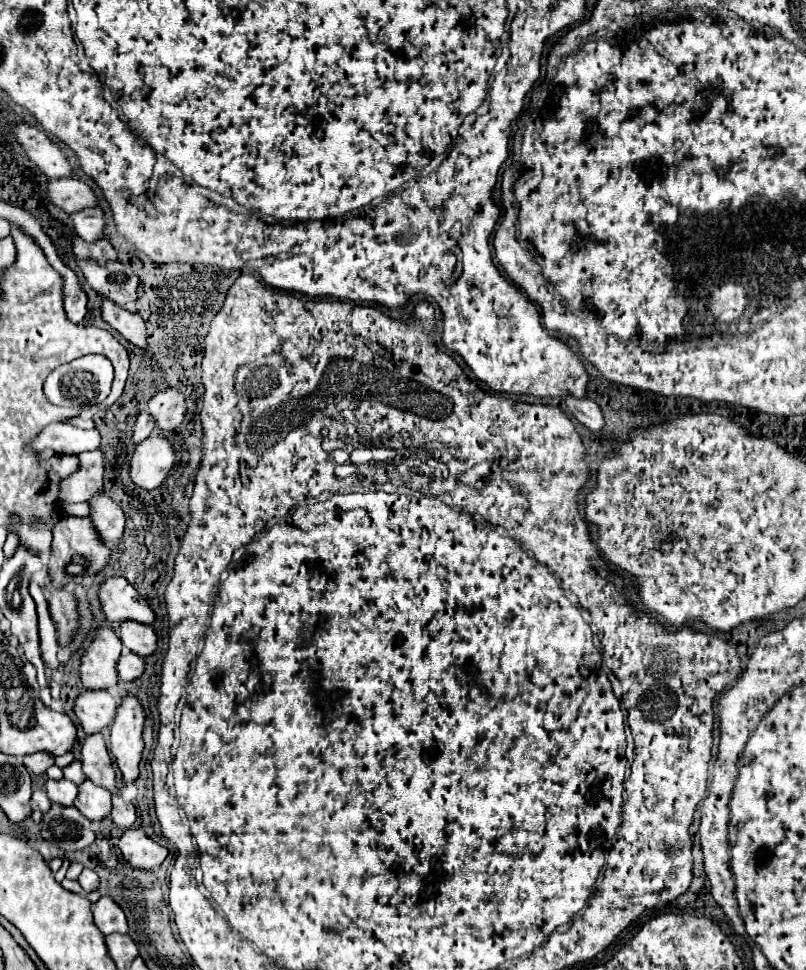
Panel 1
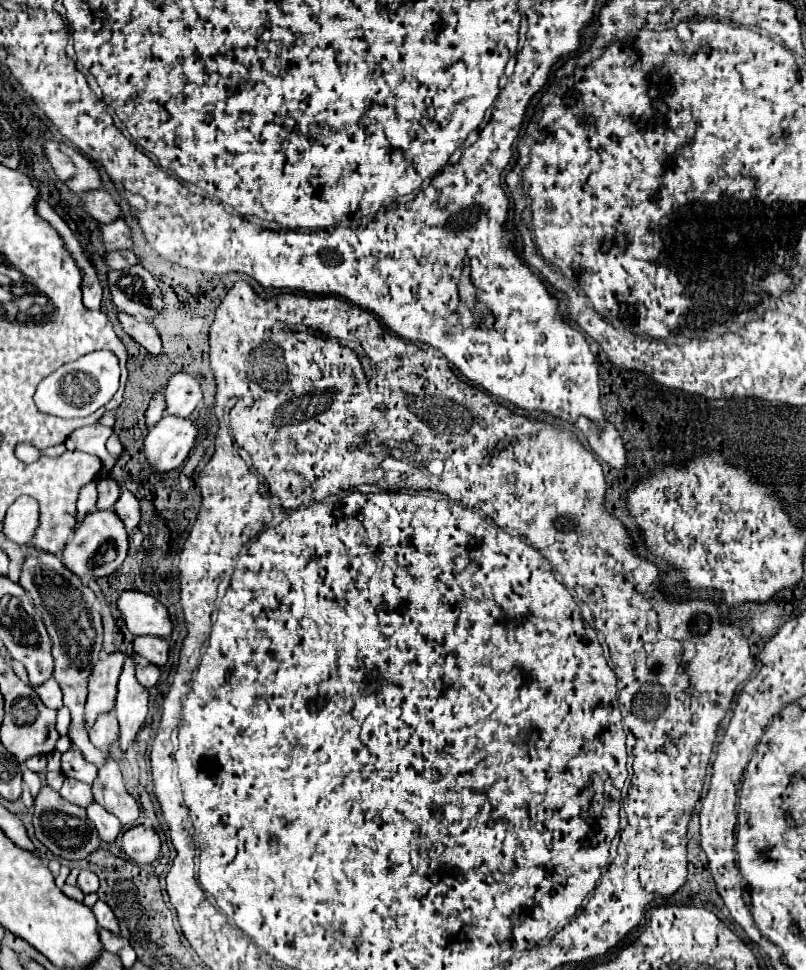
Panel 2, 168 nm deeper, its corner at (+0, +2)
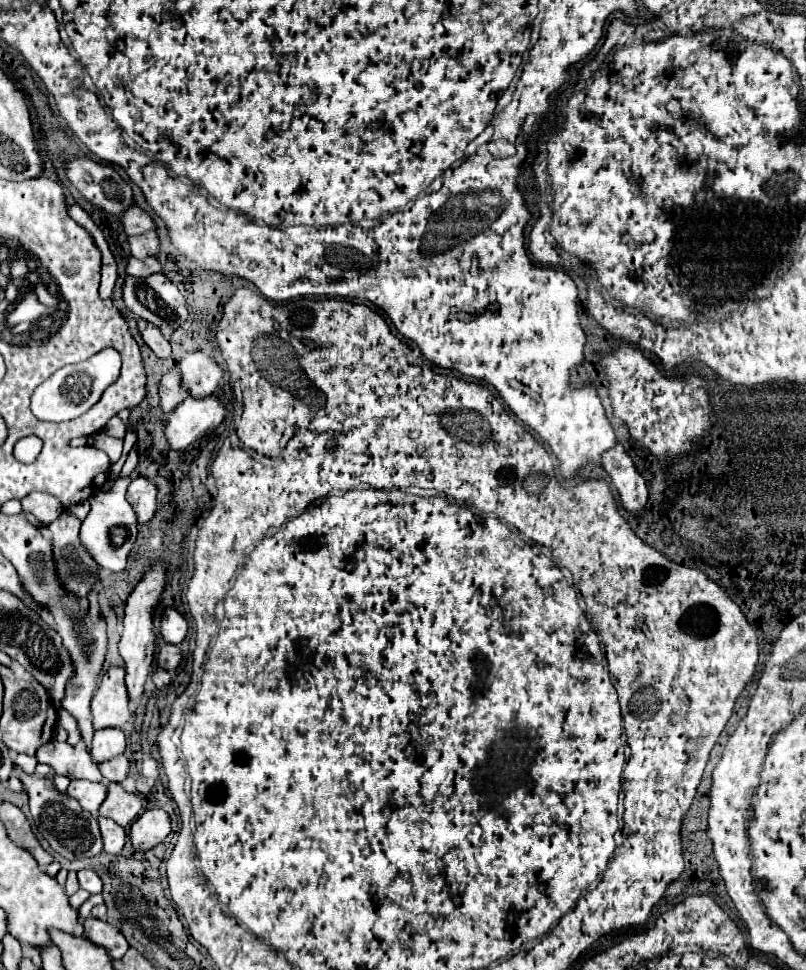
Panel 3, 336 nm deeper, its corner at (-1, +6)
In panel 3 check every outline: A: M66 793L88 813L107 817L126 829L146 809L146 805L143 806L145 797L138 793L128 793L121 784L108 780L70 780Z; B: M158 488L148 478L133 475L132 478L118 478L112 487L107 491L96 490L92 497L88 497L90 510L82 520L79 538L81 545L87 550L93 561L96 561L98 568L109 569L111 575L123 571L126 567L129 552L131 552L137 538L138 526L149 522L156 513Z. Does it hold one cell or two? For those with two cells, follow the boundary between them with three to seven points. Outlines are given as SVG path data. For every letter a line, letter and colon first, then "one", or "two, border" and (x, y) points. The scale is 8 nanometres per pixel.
A: two, border (108, 782), (106, 795), (97, 809), (98, 814)
B: two, border (132, 478), (125, 491), (125, 497), (139, 524)

